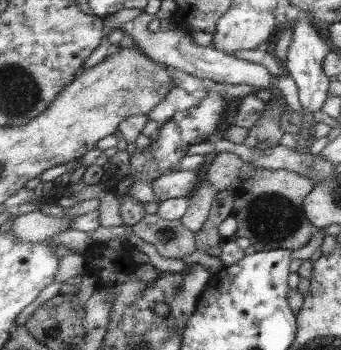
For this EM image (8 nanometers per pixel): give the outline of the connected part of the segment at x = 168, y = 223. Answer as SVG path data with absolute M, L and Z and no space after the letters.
M157 214L145 215L132 231L150 243L163 257L182 260L196 251L195 232L187 229L180 220L166 220Z

